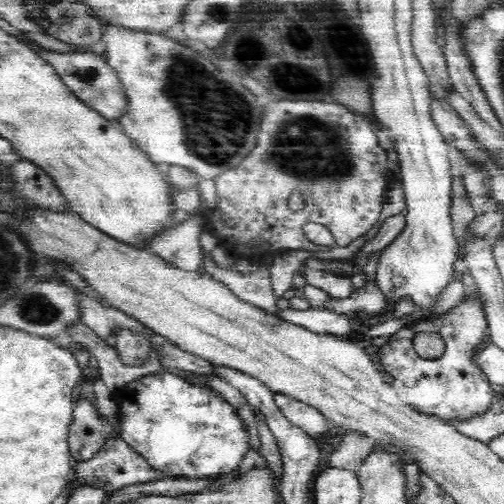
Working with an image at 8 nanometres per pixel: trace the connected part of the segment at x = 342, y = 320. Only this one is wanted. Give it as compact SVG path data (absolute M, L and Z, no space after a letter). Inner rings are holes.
M322 309L283 310L275 314L290 324L302 327L319 335L332 335L335 337L346 337L350 330L350 319L347 314L334 314Z

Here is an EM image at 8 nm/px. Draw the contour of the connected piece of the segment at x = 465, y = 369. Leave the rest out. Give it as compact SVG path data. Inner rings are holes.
M466 288L459 302L442 312L436 319L426 319L404 326L389 336L388 342L380 347L379 370L388 374L390 387L398 395L398 402L423 418L440 419L444 423L468 423L469 420L488 415L493 404L498 402L494 384L481 367L481 352L489 346L489 319L486 316L486 298L480 289ZM417 332L437 332L445 340L445 349L440 358L424 360L412 348Z

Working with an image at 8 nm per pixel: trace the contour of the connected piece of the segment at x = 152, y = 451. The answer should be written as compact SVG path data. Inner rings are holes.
M172 373L144 375L115 387L113 398L118 406L119 435L160 472L174 476L216 476L237 468L247 451L247 435L242 420L219 393L208 387L191 385Z

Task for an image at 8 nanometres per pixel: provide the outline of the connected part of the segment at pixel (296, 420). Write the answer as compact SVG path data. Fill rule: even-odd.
M275 393L275 403L288 421L299 426L311 437L316 438L328 431L330 421L314 405L306 404L282 393Z

